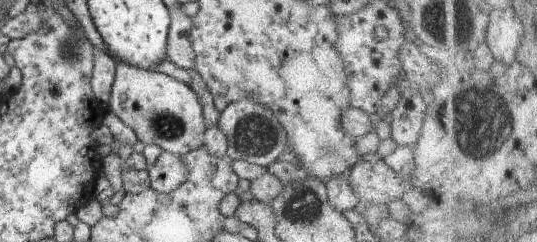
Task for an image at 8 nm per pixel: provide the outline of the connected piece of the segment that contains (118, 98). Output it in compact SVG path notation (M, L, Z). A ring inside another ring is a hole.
M119 62L116 65L115 78L106 109L110 110L113 115L117 115L121 119L121 123L135 132L136 138L145 145L154 143L159 145L161 149L178 156L183 156L185 153L204 145L203 134L207 126L195 91L183 81L177 81L177 79L165 75L165 73L159 73L159 71L152 71L151 69L145 70Z

